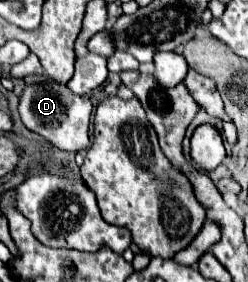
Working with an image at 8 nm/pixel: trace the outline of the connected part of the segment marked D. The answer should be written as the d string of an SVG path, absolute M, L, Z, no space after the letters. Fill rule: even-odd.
M46 80L42 84L26 84L26 88L20 94L18 112L22 124L28 130L46 138L52 146L66 152L80 152L90 148L88 124L92 114L92 102L84 96L70 92L66 84L58 84L54 80Z

